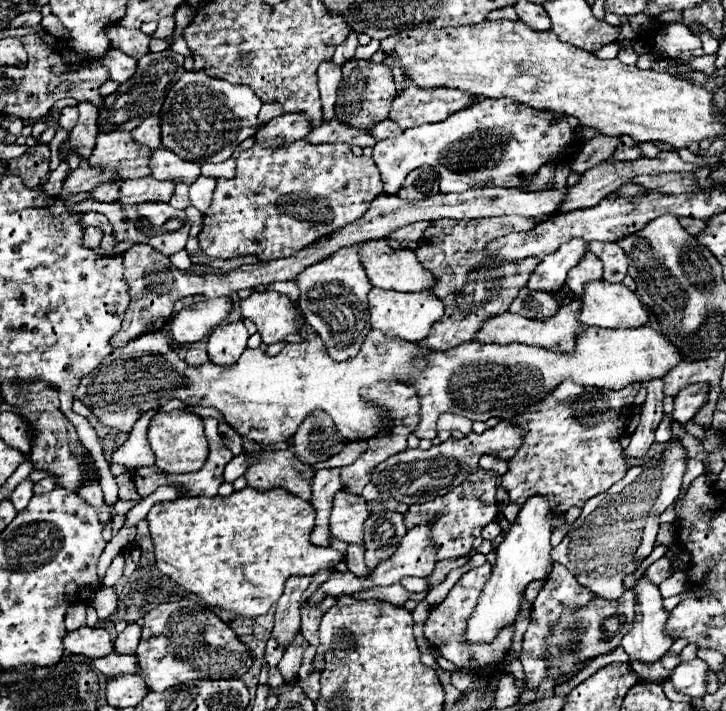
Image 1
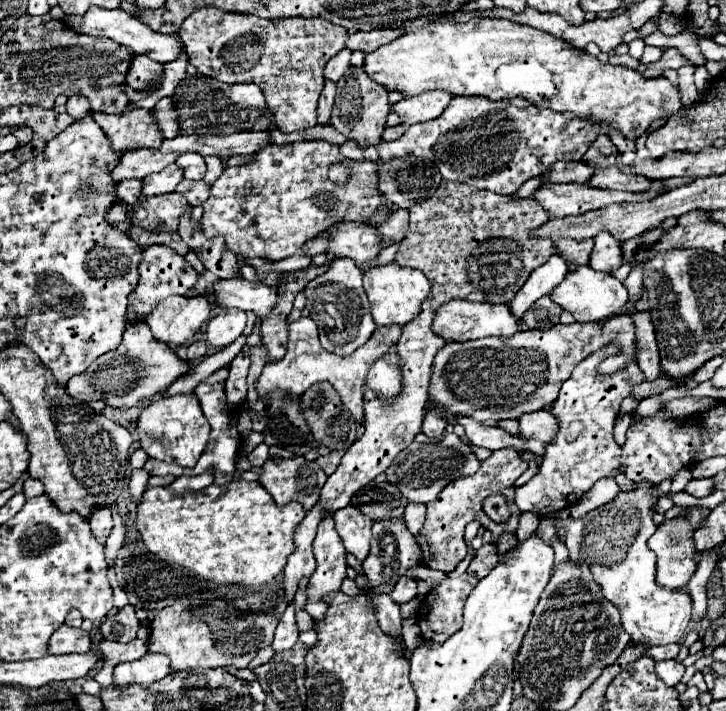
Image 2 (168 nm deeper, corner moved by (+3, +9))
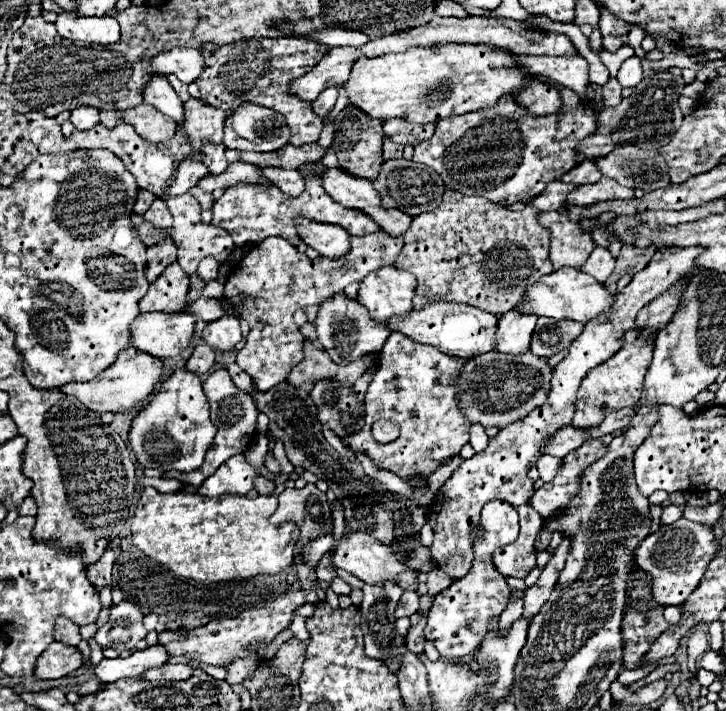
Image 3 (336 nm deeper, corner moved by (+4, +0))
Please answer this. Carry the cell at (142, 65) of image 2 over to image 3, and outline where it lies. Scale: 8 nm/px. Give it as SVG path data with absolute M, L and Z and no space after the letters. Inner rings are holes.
M151 76L147 88L143 88L143 102L151 104L159 112L171 116L175 122L183 122L183 102L175 94L173 86L165 80L165 76Z

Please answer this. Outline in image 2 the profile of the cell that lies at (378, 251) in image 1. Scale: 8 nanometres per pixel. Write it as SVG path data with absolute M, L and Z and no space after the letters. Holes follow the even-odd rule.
M340 221L324 233L328 235L328 257L350 257L356 263L364 263L380 253L380 233L376 227Z

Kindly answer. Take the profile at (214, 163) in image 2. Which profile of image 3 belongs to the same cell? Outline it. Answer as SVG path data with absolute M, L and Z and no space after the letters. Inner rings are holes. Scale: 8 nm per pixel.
M207 144L207 146L201 148L201 152L207 156L205 158L205 166L209 168L211 174L221 174L229 166L227 160L225 160L225 156L223 156L223 152L225 152L225 146L223 144L219 144L219 146Z

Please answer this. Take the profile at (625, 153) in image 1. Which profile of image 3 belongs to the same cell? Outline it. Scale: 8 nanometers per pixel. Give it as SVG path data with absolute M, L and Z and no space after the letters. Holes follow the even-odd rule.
M583 160L583 164L575 166L571 172L567 172L561 180L565 182L573 182L577 186L581 184L593 184L601 178L601 172L597 168L597 160Z

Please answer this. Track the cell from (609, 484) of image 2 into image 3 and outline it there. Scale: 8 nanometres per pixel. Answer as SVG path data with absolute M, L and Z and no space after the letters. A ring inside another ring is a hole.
M561 540L561 544L551 554L551 560L541 570L537 584L525 588L525 598L523 598L525 600L525 612L523 612L523 616L533 618L539 612L539 608L545 604L545 600L549 598L549 594L551 594L557 578L559 578L559 572L563 570L569 546L571 546L569 540Z

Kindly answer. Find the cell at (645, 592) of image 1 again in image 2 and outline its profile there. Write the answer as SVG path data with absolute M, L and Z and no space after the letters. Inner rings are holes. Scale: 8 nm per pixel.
M642 481L638 483L638 489L628 493L618 493L618 499L608 503L608 507L600 507L600 511L590 511L584 515L584 519L566 519L556 521L560 527L568 527L568 541L566 547L570 551L570 559L574 561L586 561L592 567L594 579L602 587L602 593L608 601L612 601L620 611L620 623L624 631L632 637L634 643L648 643L648 645L668 645L668 643L680 643L682 637L688 631L688 623L692 617L692 599L688 593L672 591L656 585L656 555L648 549L648 539L654 535L656 525L652 521L654 511L652 505L656 503L656 497L652 497L652 485Z

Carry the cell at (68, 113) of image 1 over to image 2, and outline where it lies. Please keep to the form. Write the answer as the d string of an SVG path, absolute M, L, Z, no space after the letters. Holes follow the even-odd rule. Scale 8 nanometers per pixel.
M72 95L68 97L68 103L66 103L66 111L76 117L76 119L82 119L90 113L90 101L82 95Z

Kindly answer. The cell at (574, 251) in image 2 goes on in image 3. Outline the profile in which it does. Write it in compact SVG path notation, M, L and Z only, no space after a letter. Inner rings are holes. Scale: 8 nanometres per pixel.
M541 212L539 222L551 230L553 270L563 266L581 268L595 248L585 228L587 222L573 222L559 212Z

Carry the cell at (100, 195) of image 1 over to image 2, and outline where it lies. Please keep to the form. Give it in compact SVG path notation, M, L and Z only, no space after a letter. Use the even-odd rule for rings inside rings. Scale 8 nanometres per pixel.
M124 179L118 183L118 195L128 205L134 205L140 199L140 193L142 193L142 181L140 179Z

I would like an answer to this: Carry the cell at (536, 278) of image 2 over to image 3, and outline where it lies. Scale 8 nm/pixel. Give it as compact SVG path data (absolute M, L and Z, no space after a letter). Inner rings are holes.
M519 306L511 308L511 312L499 318L495 350L507 352L507 354L527 352L531 334L535 330L535 322L537 322L537 316L523 316L519 312Z

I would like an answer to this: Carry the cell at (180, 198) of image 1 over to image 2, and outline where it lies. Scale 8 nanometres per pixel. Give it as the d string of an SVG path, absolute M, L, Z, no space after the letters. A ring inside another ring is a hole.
M184 179L184 181L180 181L180 185L176 187L176 191L182 193L182 195L188 199L188 203L190 203L192 207L196 207L196 205L202 205L202 203L208 199L210 185L204 183L204 181Z

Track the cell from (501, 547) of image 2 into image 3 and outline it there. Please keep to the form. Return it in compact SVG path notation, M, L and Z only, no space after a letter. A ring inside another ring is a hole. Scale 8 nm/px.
M521 598L509 600L505 612L499 616L499 630L501 630L501 634L505 634L511 627L511 622L517 620L521 614L523 614L523 600Z

